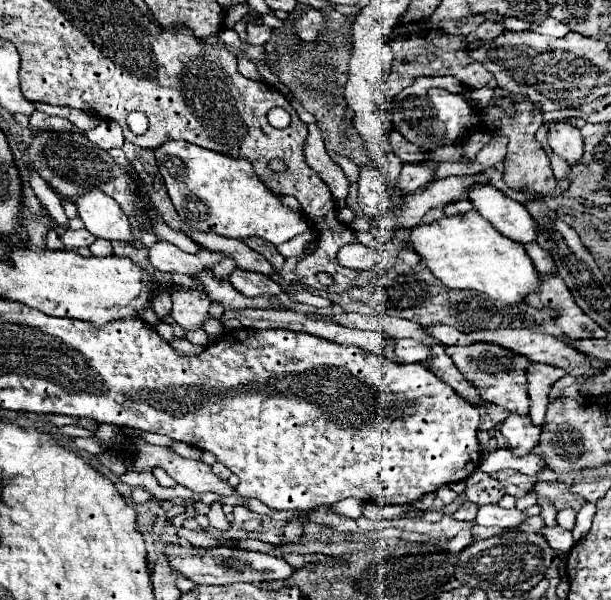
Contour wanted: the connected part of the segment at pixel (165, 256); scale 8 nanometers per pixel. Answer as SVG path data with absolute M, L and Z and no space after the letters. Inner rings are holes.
M156 242L150 248L150 262L156 270L170 274L186 274L186 276L210 268L212 274L216 274L216 278L230 278L232 270L236 268L236 264L230 258L224 258L218 252L200 250L196 254L186 254L168 242Z

